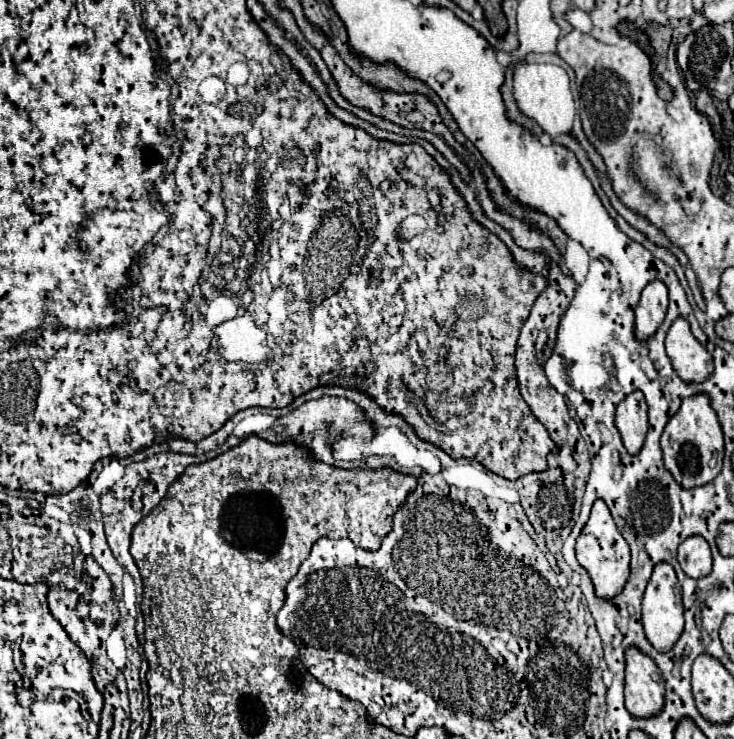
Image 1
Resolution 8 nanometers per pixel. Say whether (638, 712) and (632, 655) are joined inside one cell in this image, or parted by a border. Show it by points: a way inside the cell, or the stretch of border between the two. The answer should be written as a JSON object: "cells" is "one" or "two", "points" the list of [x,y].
{"cells":"one","points":[[640,684]]}

